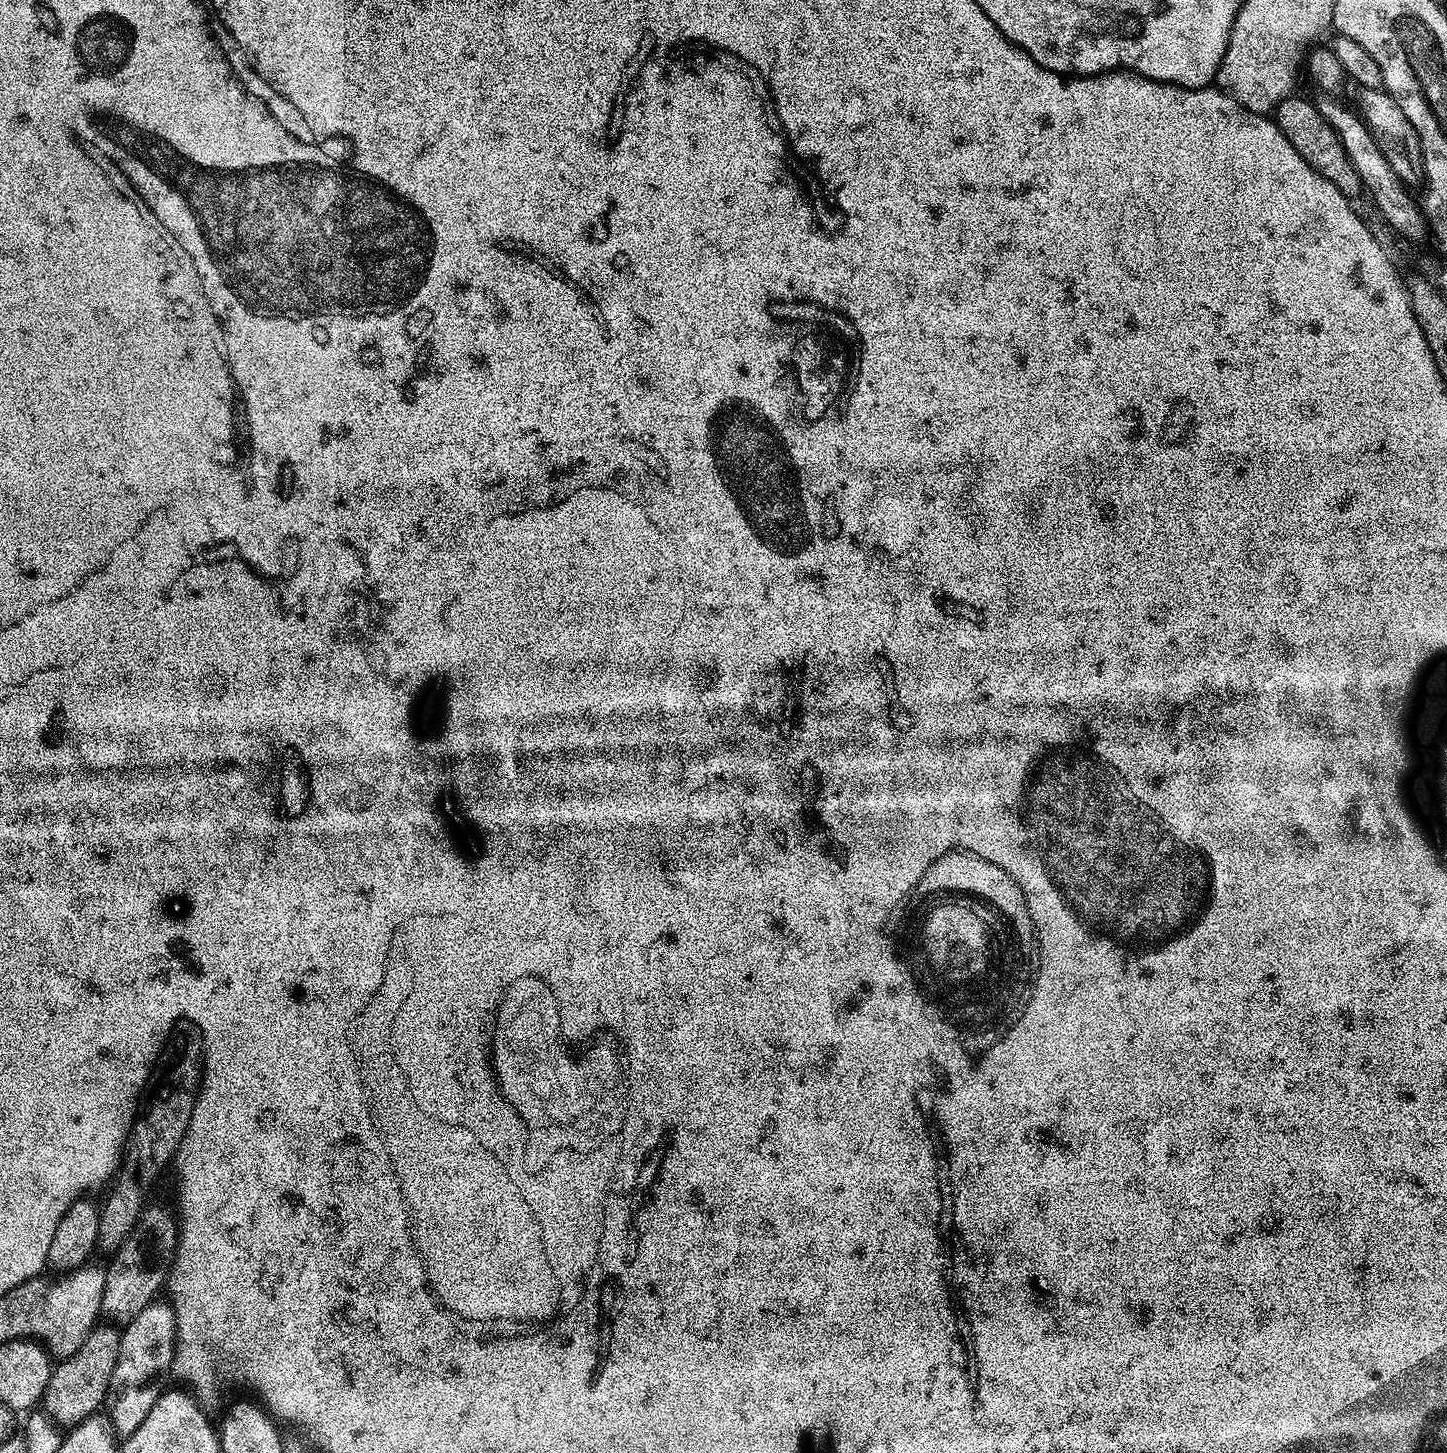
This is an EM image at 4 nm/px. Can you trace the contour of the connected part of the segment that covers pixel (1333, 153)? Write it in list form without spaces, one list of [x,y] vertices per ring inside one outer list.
[[[1299,94],[1286,97],[1276,107],[1274,119],[1282,130],[1282,134],[1286,134],[1290,146],[1294,146],[1294,150],[1298,150],[1298,154],[1302,154],[1304,161],[1315,172],[1322,174],[1322,178],[1326,178],[1326,182],[1334,182],[1334,186],[1338,186],[1338,190],[1342,190],[1342,194],[1349,198],[1356,198],[1359,192],[1365,191],[1363,182],[1358,178],[1358,170],[1354,170],[1354,162],[1350,162],[1350,158],[1346,158],[1346,150],[1342,146],[1338,134],[1330,126],[1330,122],[1326,122],[1326,118],[1322,118],[1322,114],[1316,109],[1316,105],[1311,99],[1303,100]]]

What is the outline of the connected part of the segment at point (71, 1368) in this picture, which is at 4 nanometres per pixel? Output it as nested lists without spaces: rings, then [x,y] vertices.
[[[112,1322],[97,1323],[90,1330],[86,1342],[74,1350],[74,1354],[63,1357],[53,1367],[52,1377],[44,1391],[43,1411],[51,1414],[56,1423],[71,1430],[86,1418],[97,1415],[109,1399],[110,1378],[114,1378],[114,1366],[118,1366],[118,1346],[121,1329]]]

